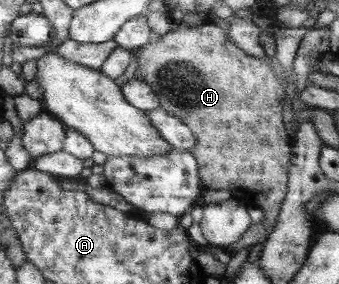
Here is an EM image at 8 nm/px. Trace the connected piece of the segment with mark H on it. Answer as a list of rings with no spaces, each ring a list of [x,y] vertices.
[[[205,22],[203,25],[196,27],[177,26],[168,35],[156,37],[153,41],[145,44],[136,51],[136,61],[138,66],[136,67],[135,76],[139,79],[145,80],[152,85],[152,90],[157,92],[160,96],[160,105],[165,108],[169,113],[176,115],[178,118],[184,120],[186,124],[195,132],[197,138],[197,145],[191,149],[193,155],[196,156],[198,163],[200,164],[200,176],[202,177],[203,185],[205,189],[213,189],[215,191],[228,191],[231,193],[231,197],[237,201],[240,201],[243,205],[249,205],[253,208],[263,209],[265,215],[265,223],[252,224],[252,230],[247,231],[247,234],[243,235],[243,238],[233,244],[226,253],[234,255],[239,253],[241,249],[251,248],[257,243],[262,243],[267,240],[269,236],[269,230],[273,228],[273,225],[278,223],[278,219],[281,215],[283,203],[285,202],[285,196],[288,194],[289,187],[289,166],[292,165],[292,137],[287,135],[287,129],[285,129],[285,115],[283,115],[283,103],[282,99],[286,95],[284,81],[277,77],[275,71],[273,71],[272,65],[257,59],[252,55],[249,55],[246,51],[243,51],[240,47],[234,44],[234,41],[229,37],[227,31],[218,27],[216,24]]]

